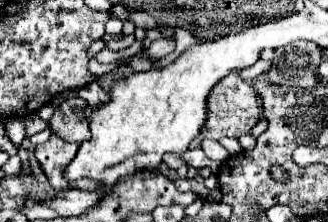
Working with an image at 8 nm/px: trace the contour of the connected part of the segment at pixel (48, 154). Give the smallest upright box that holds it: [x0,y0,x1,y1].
[35,134,77,190]

